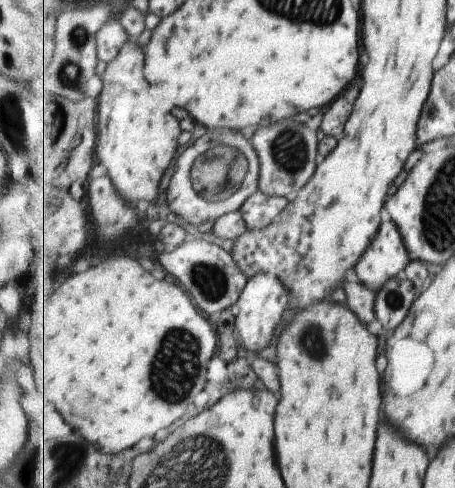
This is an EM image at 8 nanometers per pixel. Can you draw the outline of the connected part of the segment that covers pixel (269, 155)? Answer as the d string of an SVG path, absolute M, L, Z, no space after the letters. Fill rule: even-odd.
M283 120L275 126L261 127L252 143L260 158L259 188L269 196L285 197L290 203L297 200L301 189L315 174L317 158L317 134L309 130L304 123L295 120Z

